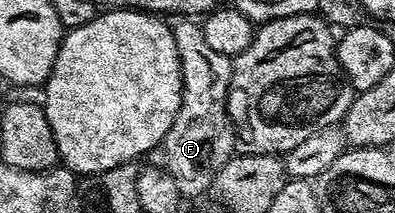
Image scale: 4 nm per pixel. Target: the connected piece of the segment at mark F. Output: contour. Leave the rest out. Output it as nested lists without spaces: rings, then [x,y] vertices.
[[[181,17],[172,24],[175,49],[181,66],[181,104],[171,129],[163,140],[163,166],[175,177],[182,197],[201,195],[213,186],[217,171],[235,154],[235,132],[229,116],[229,86],[233,60],[223,53],[215,53],[203,38],[200,22]]]

